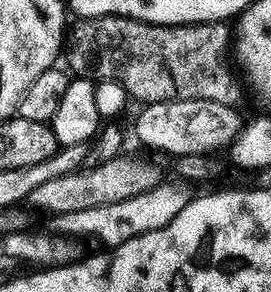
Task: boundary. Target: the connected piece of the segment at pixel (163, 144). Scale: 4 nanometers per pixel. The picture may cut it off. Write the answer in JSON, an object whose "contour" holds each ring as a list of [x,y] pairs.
{"contour":[[[167,100],[145,104],[136,116],[136,136],[156,152],[169,152],[169,157],[200,155],[207,157],[219,148],[227,149],[242,127],[237,109],[222,102],[205,100]]]}

